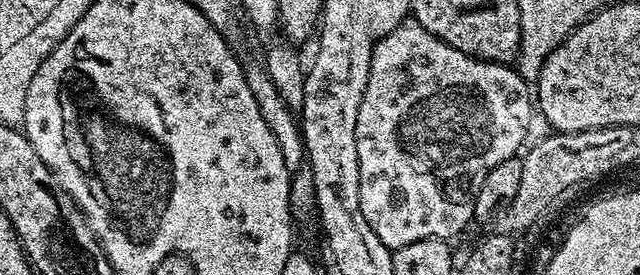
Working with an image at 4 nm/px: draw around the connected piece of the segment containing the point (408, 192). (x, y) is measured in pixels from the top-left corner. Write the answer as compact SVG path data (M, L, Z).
M414 19L394 27L372 52L370 75L356 124L358 195L362 199L362 215L374 227L374 235L395 251L431 237L452 239L455 233L473 224L474 203L482 179L498 163L517 156L525 148L532 113L534 117L529 82L511 64L479 61L430 35Z

